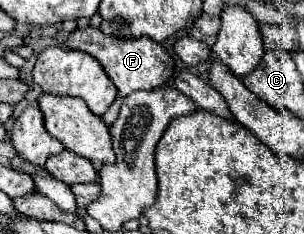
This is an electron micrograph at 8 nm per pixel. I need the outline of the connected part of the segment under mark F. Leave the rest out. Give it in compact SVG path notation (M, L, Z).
M86 27L86 29L72 31L66 41L66 47L82 49L82 51L90 53L92 57L96 57L122 97L128 97L130 93L140 91L140 89L150 91L150 89L166 85L174 77L174 69L176 69L176 63L174 63L172 55L168 53L168 49L148 37L140 37L140 39L132 39L132 41L114 39L114 37L100 33L100 29Z

